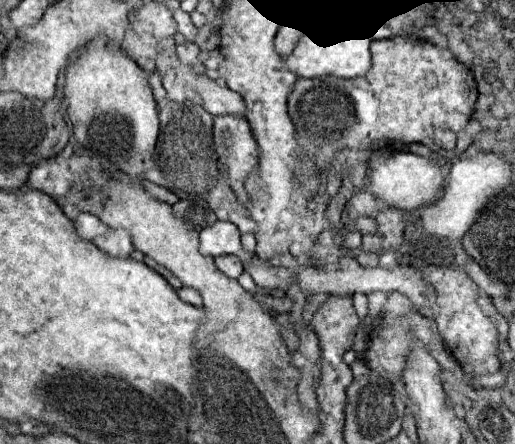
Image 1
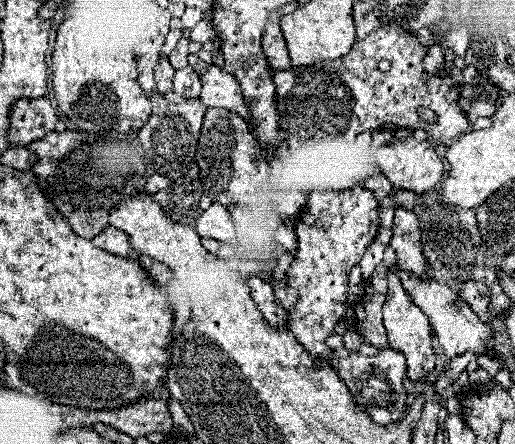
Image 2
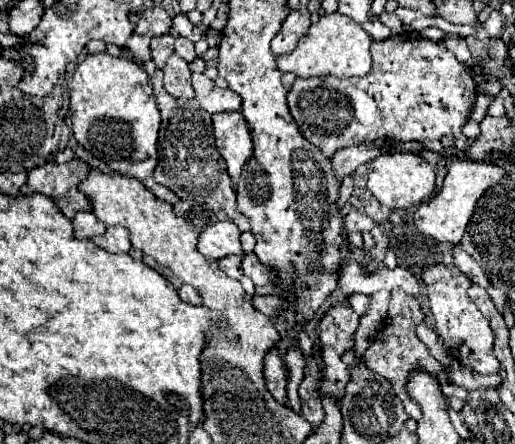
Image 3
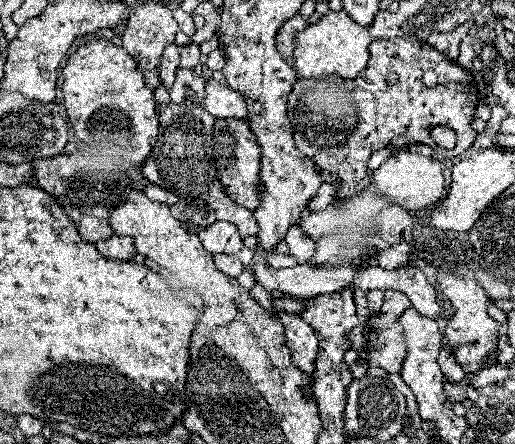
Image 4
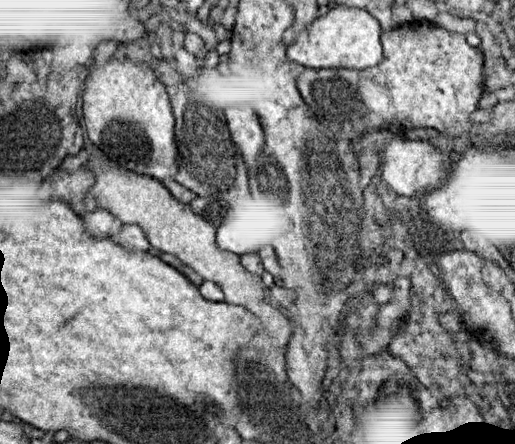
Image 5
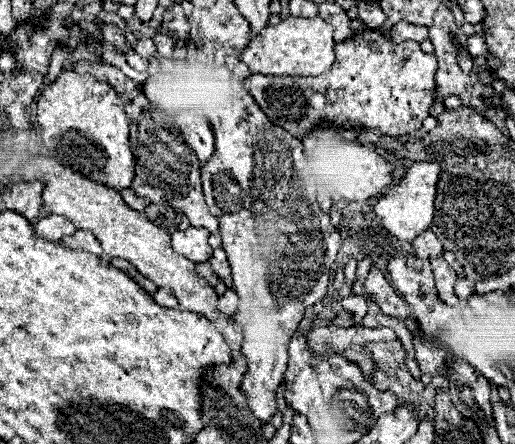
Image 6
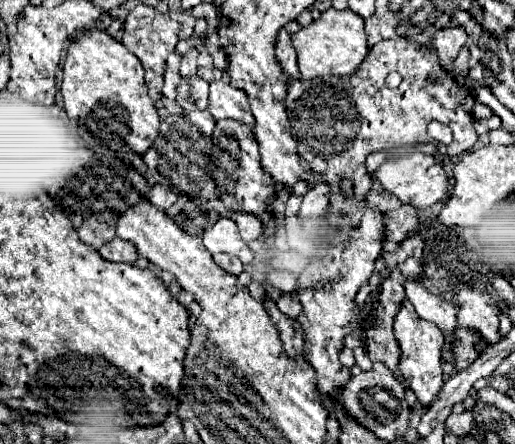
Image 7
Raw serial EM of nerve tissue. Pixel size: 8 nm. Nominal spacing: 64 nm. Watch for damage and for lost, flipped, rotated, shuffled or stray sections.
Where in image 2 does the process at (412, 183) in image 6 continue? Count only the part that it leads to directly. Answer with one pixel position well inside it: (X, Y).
(482, 161)

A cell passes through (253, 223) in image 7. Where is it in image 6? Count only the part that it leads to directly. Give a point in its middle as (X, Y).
(167, 171)

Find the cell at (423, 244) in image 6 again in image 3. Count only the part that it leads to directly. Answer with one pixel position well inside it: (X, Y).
(467, 264)

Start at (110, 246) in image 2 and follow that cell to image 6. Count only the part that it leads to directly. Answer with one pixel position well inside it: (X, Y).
(83, 241)

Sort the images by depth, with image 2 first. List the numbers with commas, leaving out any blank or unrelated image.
2, 7, 4, 1, 3, 5, 6

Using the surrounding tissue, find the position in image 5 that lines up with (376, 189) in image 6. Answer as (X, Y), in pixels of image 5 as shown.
(422, 182)

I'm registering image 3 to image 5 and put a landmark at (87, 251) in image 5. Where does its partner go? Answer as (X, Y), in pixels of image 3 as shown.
(68, 249)

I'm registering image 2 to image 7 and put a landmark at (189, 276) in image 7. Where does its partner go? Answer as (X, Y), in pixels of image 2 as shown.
(180, 262)

